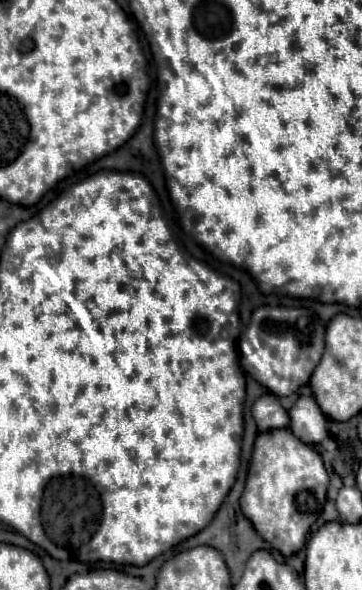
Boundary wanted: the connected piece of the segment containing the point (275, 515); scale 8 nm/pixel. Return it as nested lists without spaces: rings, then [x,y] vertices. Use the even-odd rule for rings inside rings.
[[[289,428],[267,430],[255,440],[241,510],[275,550],[283,556],[293,556],[305,546],[307,534],[327,502],[327,486],[329,474],[319,452],[299,442]]]

